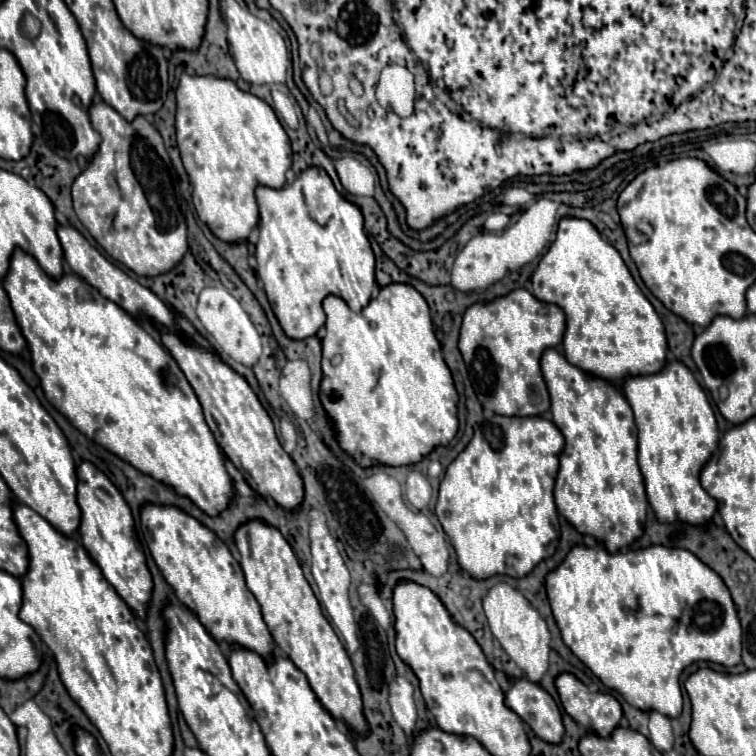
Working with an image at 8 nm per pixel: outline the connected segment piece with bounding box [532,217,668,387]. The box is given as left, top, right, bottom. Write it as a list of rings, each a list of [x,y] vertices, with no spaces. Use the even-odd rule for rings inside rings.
[[[566,217],[558,223],[556,239],[542,255],[532,275],[532,287],[538,301],[554,303],[566,313],[566,333],[562,347],[566,359],[572,365],[578,365],[578,369],[594,373],[594,377],[602,377],[604,381],[610,381],[610,385],[620,387],[622,377],[630,377],[630,373],[658,373],[658,369],[666,365],[668,343],[658,313],[638,289],[620,253],[600,237],[590,221]]]

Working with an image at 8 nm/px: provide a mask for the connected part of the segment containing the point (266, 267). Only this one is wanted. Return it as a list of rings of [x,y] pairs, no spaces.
[[[310,167],[302,171],[294,183],[282,189],[258,187],[256,199],[260,207],[260,225],[258,225],[258,243],[255,245],[254,256],[258,261],[258,277],[264,284],[263,288],[272,305],[276,319],[280,321],[284,333],[294,339],[312,337],[324,325],[322,301],[328,295],[336,295],[348,303],[348,307],[360,313],[376,285],[374,279],[374,253],[370,241],[364,233],[364,219],[360,209],[346,201],[334,187],[328,173],[320,167]]]

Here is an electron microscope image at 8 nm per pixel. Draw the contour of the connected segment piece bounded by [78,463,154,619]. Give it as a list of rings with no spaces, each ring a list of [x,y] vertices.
[[[82,463],[78,467],[78,503],[82,509],[80,539],[92,561],[100,567],[102,575],[116,589],[116,593],[130,605],[136,617],[146,619],[148,601],[152,597],[152,575],[146,567],[146,557],[136,545],[134,537],[134,517],[128,509],[124,497],[110,483],[110,479],[98,471],[92,463]]]

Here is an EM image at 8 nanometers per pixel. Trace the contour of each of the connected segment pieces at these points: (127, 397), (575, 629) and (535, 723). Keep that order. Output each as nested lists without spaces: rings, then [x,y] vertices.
[[[14,251],[12,255],[12,263],[10,263],[10,271],[4,277],[4,289],[12,301],[12,309],[16,315],[16,321],[22,329],[22,335],[28,341],[28,349],[32,355],[32,363],[34,363],[34,371],[42,381],[42,389],[46,393],[46,399],[78,429],[82,431],[88,439],[92,439],[94,443],[102,445],[106,451],[118,455],[122,461],[130,461],[130,465],[134,465],[136,469],[142,469],[142,473],[154,477],[156,481],[162,481],[164,485],[170,485],[176,493],[182,493],[182,497],[190,497],[190,501],[194,501],[194,505],[198,505],[206,515],[214,517],[214,513],[218,513],[218,509],[226,509],[226,497],[230,497],[230,493],[234,493],[234,483],[232,477],[226,471],[226,463],[224,463],[224,455],[212,435],[212,431],[208,429],[204,415],[202,415],[202,407],[198,403],[198,397],[194,393],[194,389],[190,387],[190,383],[186,381],[184,373],[180,371],[178,363],[174,361],[174,357],[140,325],[136,323],[136,319],[132,315],[128,315],[124,309],[120,309],[116,303],[108,301],[106,297],[102,297],[92,285],[88,285],[84,279],[80,279],[78,275],[66,273],[60,281],[50,279],[44,269],[36,263],[34,257],[26,255],[24,251]]]
[[[598,545],[598,547],[572,547],[572,551],[564,559],[564,563],[546,577],[546,589],[548,589],[548,599],[550,599],[550,605],[552,605],[556,625],[560,629],[560,635],[562,635],[562,641],[566,643],[566,647],[572,649],[572,653],[606,687],[618,691],[632,707],[636,707],[640,711],[658,711],[658,713],[662,713],[670,719],[674,719],[682,713],[680,675],[688,665],[692,665],[696,661],[710,661],[710,663],[718,663],[718,665],[724,665],[724,667],[734,667],[734,665],[740,663],[742,631],[740,631],[740,621],[738,621],[738,613],[734,609],[734,603],[732,603],[730,591],[726,589],[726,585],[722,585],[722,579],[718,577],[718,573],[714,573],[708,565],[704,565],[698,557],[694,557],[686,549],[670,549],[670,547],[662,547],[662,545],[652,545],[648,549],[620,551],[620,553],[610,555],[602,545]]]
[[[514,679],[510,691],[506,693],[506,705],[520,715],[520,719],[528,723],[542,741],[550,741],[552,745],[562,741],[564,725],[560,709],[540,685],[528,679]]]

